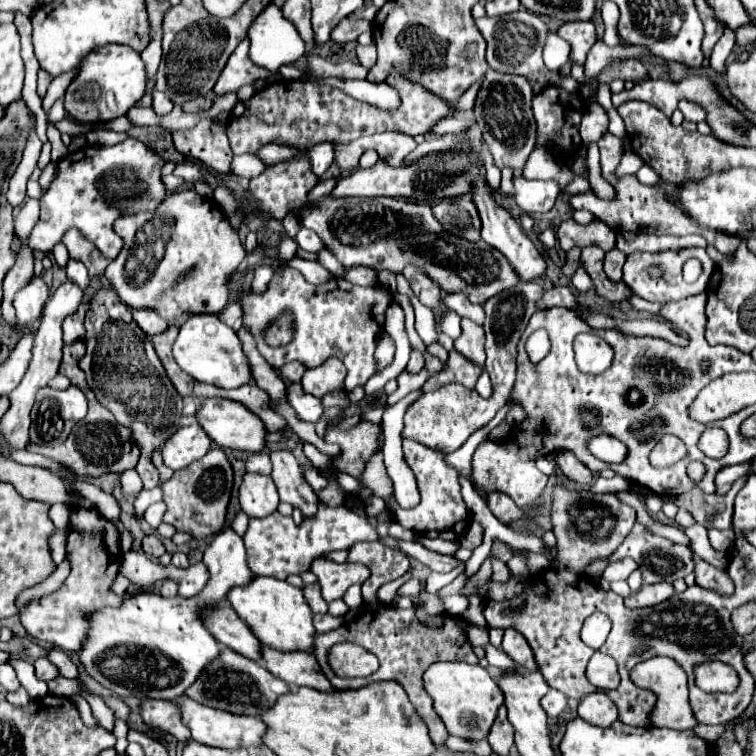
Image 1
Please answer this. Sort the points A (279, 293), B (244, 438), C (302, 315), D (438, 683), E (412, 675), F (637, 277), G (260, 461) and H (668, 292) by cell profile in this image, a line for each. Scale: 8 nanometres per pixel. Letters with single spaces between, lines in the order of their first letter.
A C
B
D
E
F H
G

